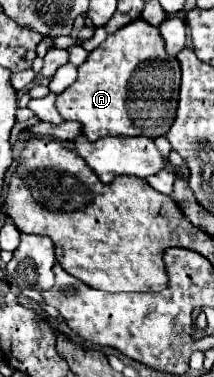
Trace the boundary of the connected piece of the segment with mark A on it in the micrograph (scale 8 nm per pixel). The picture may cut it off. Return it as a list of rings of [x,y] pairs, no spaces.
[[[141,19],[125,25],[91,51],[77,71],[77,81],[57,95],[55,107],[63,119],[79,121],[81,133],[89,141],[107,135],[167,135],[175,119],[181,69],[177,59],[167,55],[157,27]]]

